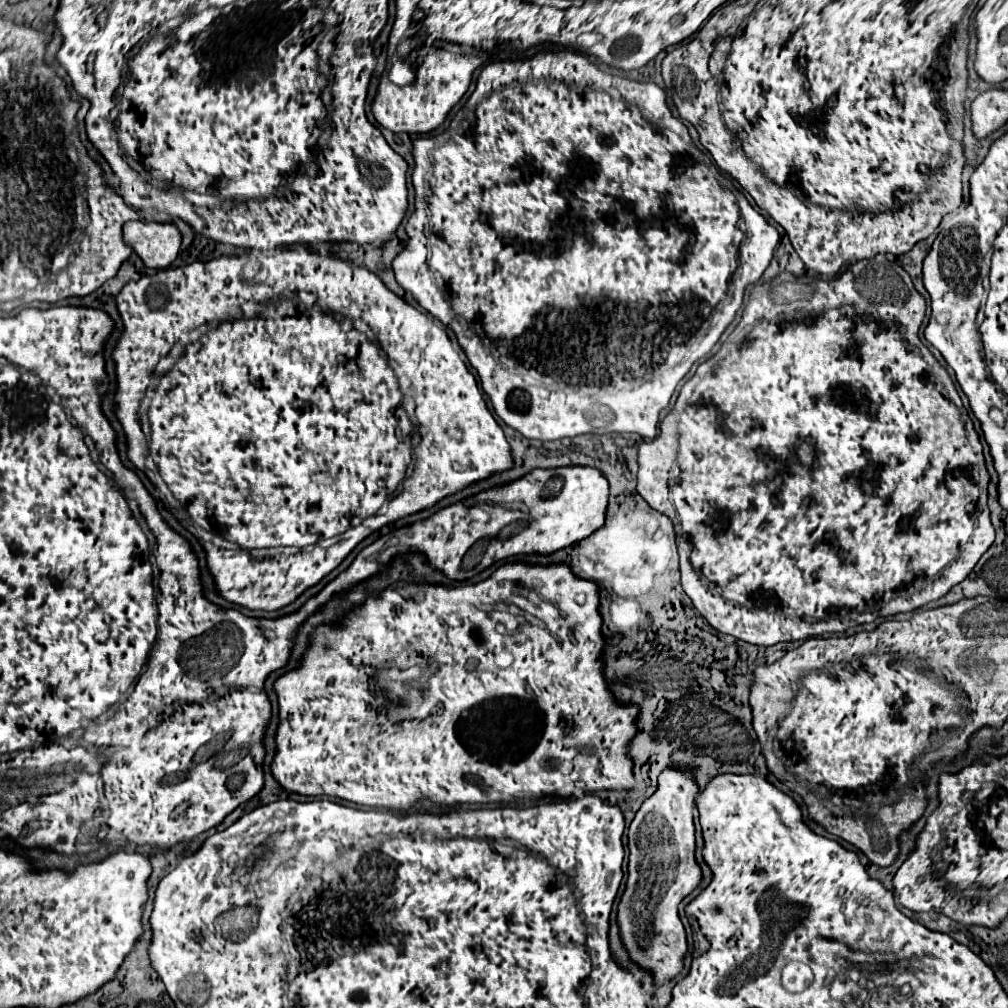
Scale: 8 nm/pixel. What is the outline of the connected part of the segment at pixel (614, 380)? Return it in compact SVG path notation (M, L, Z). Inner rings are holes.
M559 51L559 53L537 53L533 59L525 61L499 61L487 65L475 85L473 95L467 99L467 103L457 111L453 117L455 121L451 127L435 137L421 137L413 145L413 155L415 155L415 169L413 169L413 185L415 185L415 211L407 221L407 235L409 241L405 243L405 249L395 257L393 261L393 271L397 283L415 297L415 301L427 309L433 317L437 317L443 325L451 327L469 359L469 363L477 369L477 375L481 379L483 391L489 395L495 413L513 429L521 431L523 437L527 439L541 439L541 441L553 441L553 439L563 439L563 437L575 437L581 433L637 433L643 437L655 437L657 435L657 423L659 423L659 413L669 405L673 391L677 383L687 375L691 365L699 359L705 357L713 345L719 341L721 333L725 327L735 319L737 311L743 305L743 293L747 285L753 285L761 279L763 271L773 259L773 251L779 245L779 231L771 227L761 213L755 209L749 209L749 221L747 215L739 207L739 195L731 193L735 191L733 183L717 169L713 159L709 159L703 151L699 151L687 135L687 129L681 125L679 119L675 119L667 107L665 101L665 91L657 87L655 83L639 83L639 81L629 81L625 77L615 77L615 75L603 75L599 67L589 63L585 55L575 53L575 51Z

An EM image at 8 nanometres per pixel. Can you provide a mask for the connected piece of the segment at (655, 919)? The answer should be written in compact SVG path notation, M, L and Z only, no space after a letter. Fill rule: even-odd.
M665 767L659 775L657 791L641 805L641 809L635 813L635 819L629 827L629 877L625 883L625 891L621 895L619 907L617 907L617 925L619 935L623 941L623 947L629 955L629 959L639 965L643 971L647 971L653 979L653 985L665 985L673 981L681 969L683 969L683 957L687 953L687 939L683 923L679 921L677 907L679 903L693 893L703 879L701 867L695 859L695 827L693 827L693 805L699 791L699 785L695 781L697 767ZM657 885L669 885L661 901L657 903Z

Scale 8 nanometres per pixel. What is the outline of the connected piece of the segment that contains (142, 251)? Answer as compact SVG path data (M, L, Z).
M127 221L123 225L123 241L129 245L149 269L169 267L181 245L181 235L171 223Z

